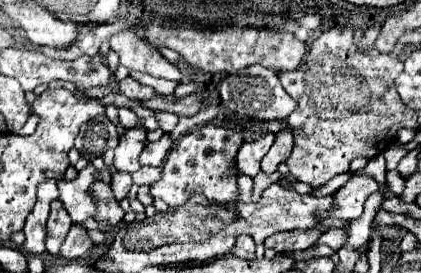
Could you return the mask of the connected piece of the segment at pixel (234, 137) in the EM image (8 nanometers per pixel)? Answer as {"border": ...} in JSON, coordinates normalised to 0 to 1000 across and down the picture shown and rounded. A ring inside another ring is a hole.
{"border":[[[504,451],[456,473],[399,560],[399,575],[385,604],[380,656],[352,678],[356,722],[385,729],[390,744],[399,744],[404,766],[428,758],[461,707],[494,722],[494,736],[504,736],[513,751],[565,736],[570,707],[565,707],[561,641],[556,641],[561,634],[556,590],[561,590],[561,560],[575,524],[580,524],[575,487],[556,480],[556,473],[513,465]]]}

